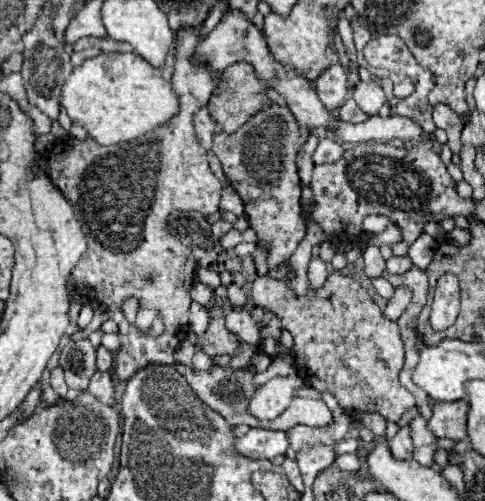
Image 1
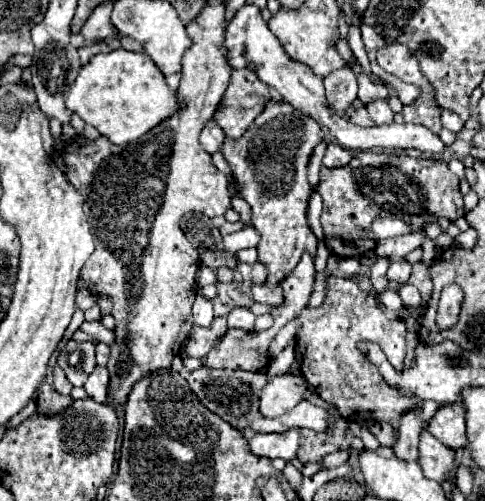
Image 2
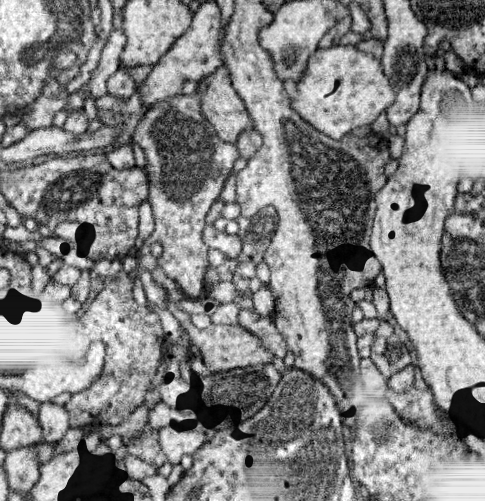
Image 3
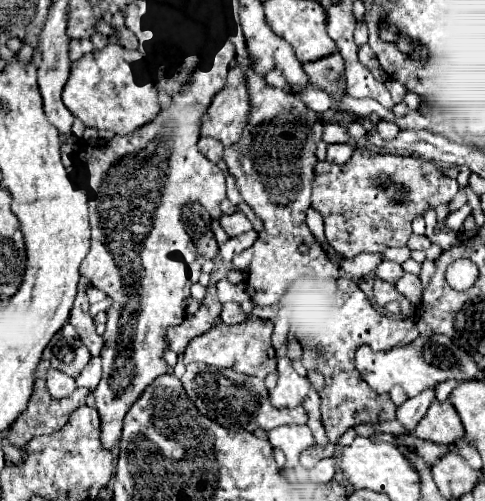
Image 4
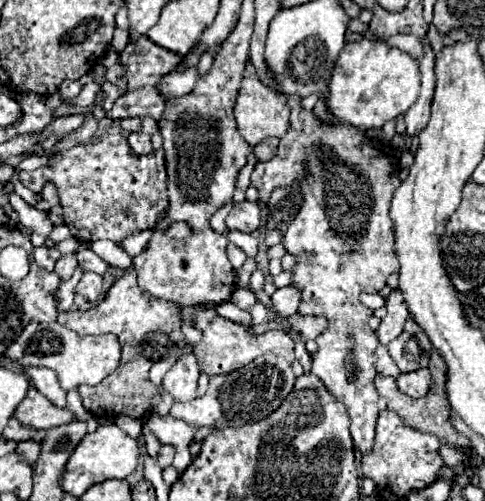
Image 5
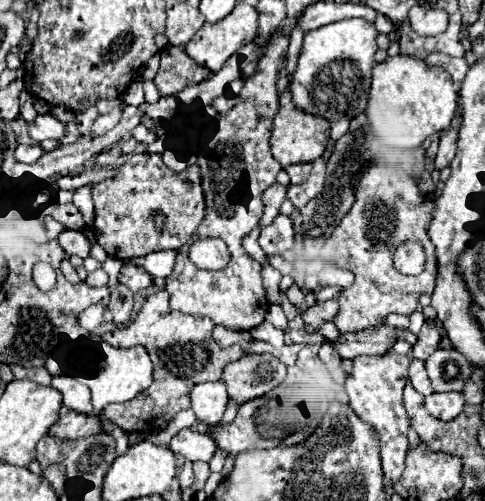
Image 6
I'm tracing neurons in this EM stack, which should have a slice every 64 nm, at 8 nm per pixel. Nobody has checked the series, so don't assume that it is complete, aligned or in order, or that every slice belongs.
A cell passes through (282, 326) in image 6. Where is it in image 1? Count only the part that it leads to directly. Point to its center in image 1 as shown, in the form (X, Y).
(240, 321)

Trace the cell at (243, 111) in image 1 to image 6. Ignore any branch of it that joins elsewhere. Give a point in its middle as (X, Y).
(295, 138)

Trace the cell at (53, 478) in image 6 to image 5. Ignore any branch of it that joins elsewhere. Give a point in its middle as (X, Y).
(30, 451)

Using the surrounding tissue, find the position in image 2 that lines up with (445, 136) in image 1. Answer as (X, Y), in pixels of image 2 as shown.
(454, 144)

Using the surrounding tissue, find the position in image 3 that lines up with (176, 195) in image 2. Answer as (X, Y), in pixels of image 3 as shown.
(284, 194)

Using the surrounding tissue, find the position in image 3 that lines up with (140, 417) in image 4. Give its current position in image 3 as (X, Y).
(324, 415)

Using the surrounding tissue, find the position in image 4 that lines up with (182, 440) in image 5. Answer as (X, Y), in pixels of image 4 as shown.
(290, 447)

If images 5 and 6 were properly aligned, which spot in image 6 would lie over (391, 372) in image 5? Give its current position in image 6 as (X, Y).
(421, 393)

